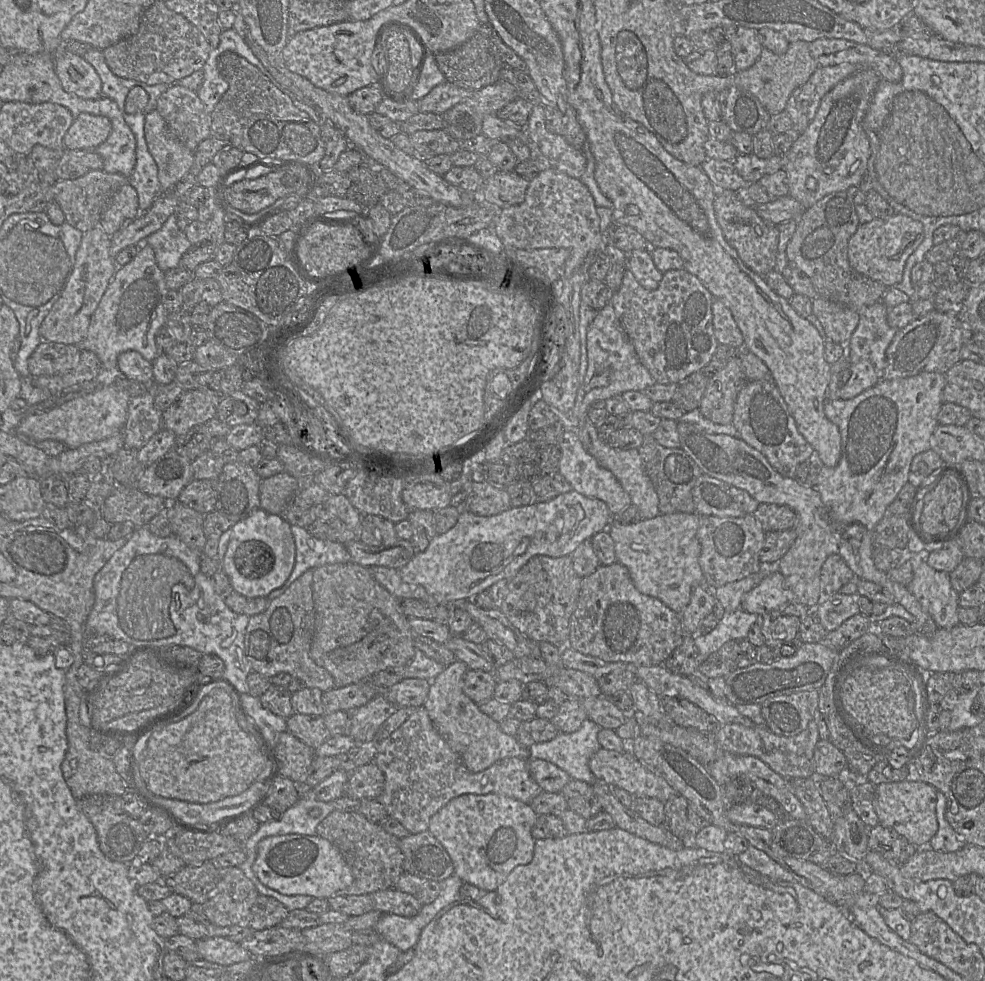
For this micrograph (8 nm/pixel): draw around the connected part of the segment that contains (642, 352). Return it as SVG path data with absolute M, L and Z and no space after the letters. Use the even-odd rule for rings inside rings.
M626 269L620 289L613 293L611 304L624 331L631 340L641 363L647 368L655 383L679 384L691 374L700 372L713 359L719 345L713 327L713 295L700 280L686 271L669 270L663 274L657 289L646 290Z

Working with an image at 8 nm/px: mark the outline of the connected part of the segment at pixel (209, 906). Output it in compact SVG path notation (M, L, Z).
M240 867L220 868L219 870L219 879L211 897L204 904L194 906L199 906L199 912L214 925L249 927L252 920L252 906L260 895L258 890Z

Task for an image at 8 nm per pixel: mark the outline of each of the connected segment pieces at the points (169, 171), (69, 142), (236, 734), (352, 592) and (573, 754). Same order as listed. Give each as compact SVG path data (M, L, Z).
M156 109L145 116L144 133L148 150L158 168L162 192L169 192L191 170L194 151L172 134Z
M79 114L66 132L63 140L65 150L94 150L111 133L111 122L104 116Z
M216 688L208 693L200 702L197 709L190 715L180 719L179 721L166 723L157 727L154 731L146 733L142 736L136 744L133 745L132 753L132 763L133 767L135 766L140 773L140 778L145 782L147 788L155 795L162 796L164 798L172 798L183 800L192 803L212 803L224 799L230 796L236 796L243 791L245 791L252 784L257 784L260 787L260 802L266 796L266 787L268 786L267 778L271 772L271 760L270 756L272 751L267 747L265 741L261 737L259 731L256 729L253 730L243 730L237 723L236 714L237 709L240 708L239 695L232 693L229 689L225 688Z
M352 561L313 569L312 597L315 631L310 647L314 662L326 669L335 687L370 678L393 666L407 666L415 654L414 633L395 598L380 585L370 569Z
M590 719L572 733L559 733L554 739L529 747L530 759L541 759L555 764L571 779L593 785L598 781L589 768L590 758L601 749L598 732L602 729Z

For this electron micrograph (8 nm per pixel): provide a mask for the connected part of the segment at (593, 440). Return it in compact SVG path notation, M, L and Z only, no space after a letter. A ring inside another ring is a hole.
M589 419L574 430L584 449L597 460L600 466L613 473L622 488L629 494L632 504L640 510L643 519L652 519L660 515L659 498L652 481L645 472L638 449L622 450L609 446L600 438L596 426Z

